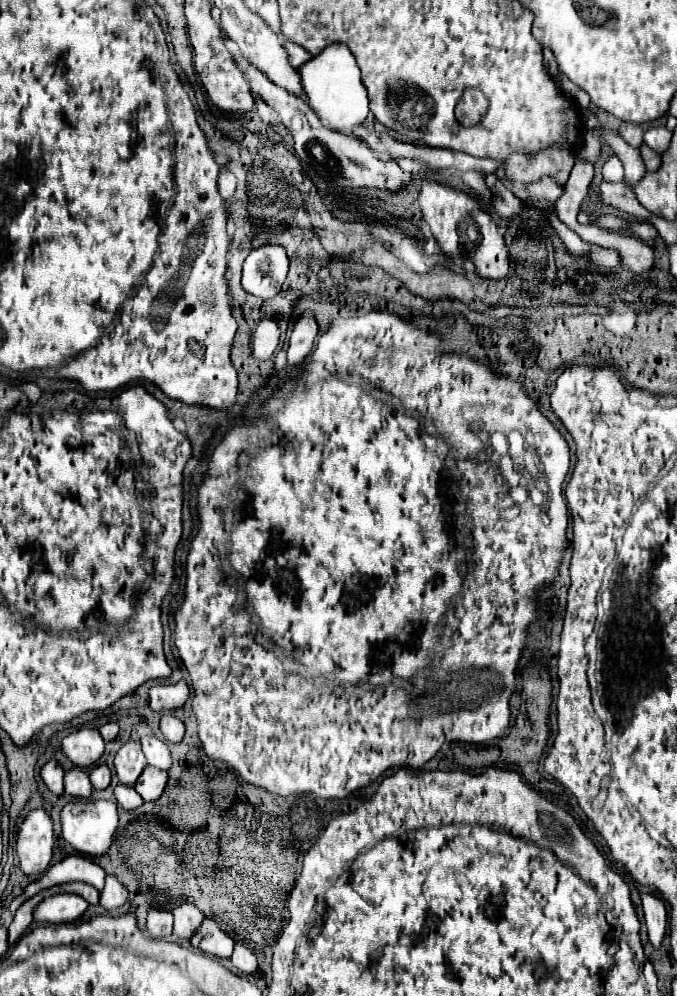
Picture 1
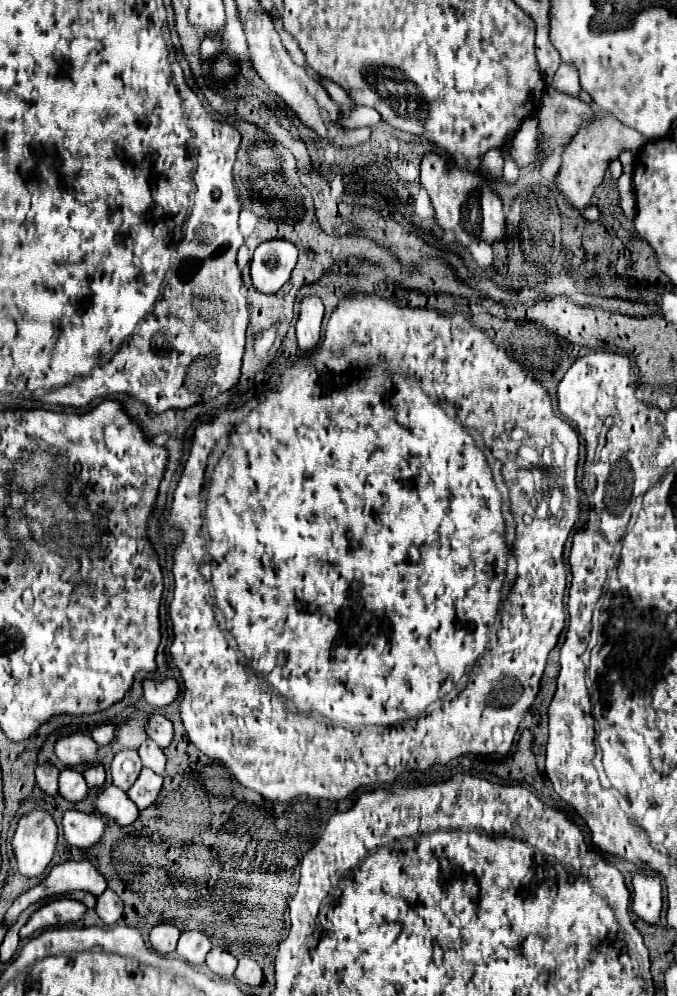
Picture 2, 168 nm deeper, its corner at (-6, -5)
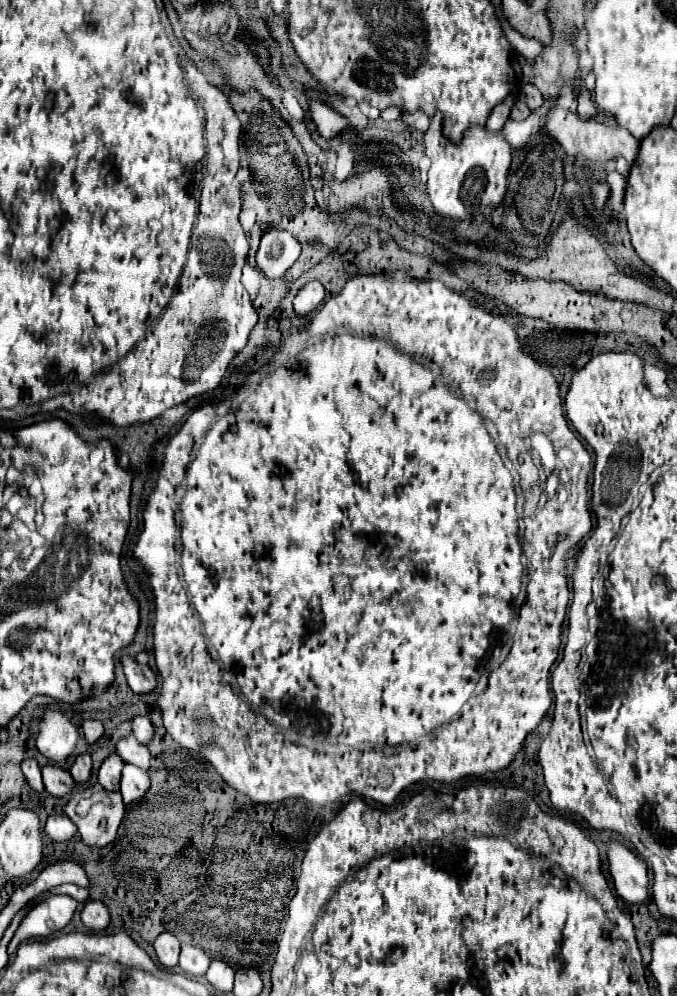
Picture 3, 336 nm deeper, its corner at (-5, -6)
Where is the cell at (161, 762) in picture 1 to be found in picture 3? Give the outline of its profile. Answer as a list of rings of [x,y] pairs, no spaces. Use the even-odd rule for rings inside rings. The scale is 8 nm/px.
[[[133,735],[119,739],[117,743],[117,753],[125,759],[125,763],[131,763],[143,771],[149,771],[151,767],[151,753],[145,745],[141,745],[137,739],[133,739]]]

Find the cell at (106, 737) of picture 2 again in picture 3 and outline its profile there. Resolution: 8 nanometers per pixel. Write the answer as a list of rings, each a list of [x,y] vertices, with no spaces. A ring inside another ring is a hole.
[[[91,719],[91,721],[83,721],[81,729],[83,729],[83,735],[85,735],[85,741],[87,741],[87,743],[99,741],[99,739],[103,737],[103,733],[105,733],[103,723],[101,723],[101,721],[93,721],[93,719]]]

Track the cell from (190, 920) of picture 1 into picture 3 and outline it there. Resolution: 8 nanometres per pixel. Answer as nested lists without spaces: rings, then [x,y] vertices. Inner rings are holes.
[[[183,945],[181,947],[181,957],[179,957],[179,969],[183,973],[195,975],[195,977],[203,977],[207,967],[209,967],[209,957],[203,949],[193,947],[193,945]]]

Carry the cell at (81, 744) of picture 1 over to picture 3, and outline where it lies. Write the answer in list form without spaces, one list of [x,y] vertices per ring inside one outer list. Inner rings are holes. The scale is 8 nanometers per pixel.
[[[47,711],[39,725],[37,749],[53,763],[65,763],[79,741],[79,729],[59,711]]]

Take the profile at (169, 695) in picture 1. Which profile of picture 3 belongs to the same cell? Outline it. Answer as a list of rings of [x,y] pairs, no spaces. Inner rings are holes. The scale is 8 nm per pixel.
[[[123,657],[121,663],[123,663],[123,671],[127,675],[127,683],[133,693],[145,695],[157,687],[157,675],[149,665],[141,665],[131,657]]]

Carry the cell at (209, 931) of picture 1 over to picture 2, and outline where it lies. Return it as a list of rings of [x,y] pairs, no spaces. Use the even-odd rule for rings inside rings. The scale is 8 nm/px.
[[[212,948],[206,958],[206,966],[220,978],[230,978],[238,966],[236,958],[220,948]]]

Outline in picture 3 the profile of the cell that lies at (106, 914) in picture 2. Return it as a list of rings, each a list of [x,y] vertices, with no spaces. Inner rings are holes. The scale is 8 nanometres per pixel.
[[[91,899],[85,909],[81,911],[81,921],[93,929],[93,931],[101,931],[109,925],[111,921],[111,915],[109,915],[109,907],[103,903],[103,901],[95,901]]]

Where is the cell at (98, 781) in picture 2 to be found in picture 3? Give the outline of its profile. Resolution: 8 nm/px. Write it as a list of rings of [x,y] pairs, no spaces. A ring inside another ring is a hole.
[[[79,755],[69,771],[71,771],[71,775],[77,783],[87,783],[91,779],[91,771],[93,771],[91,757],[89,755]]]

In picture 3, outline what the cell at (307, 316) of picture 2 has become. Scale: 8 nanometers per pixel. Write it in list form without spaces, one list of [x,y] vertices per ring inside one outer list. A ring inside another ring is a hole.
[[[309,281],[293,299],[293,309],[297,315],[309,315],[311,311],[315,311],[319,307],[319,303],[325,297],[325,289],[319,281]]]

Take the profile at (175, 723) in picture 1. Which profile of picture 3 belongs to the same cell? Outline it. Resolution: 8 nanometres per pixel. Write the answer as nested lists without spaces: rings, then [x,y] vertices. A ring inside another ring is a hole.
[[[135,717],[133,719],[133,735],[135,735],[135,739],[139,739],[139,743],[147,745],[155,735],[155,727],[153,727],[151,719],[149,717]]]

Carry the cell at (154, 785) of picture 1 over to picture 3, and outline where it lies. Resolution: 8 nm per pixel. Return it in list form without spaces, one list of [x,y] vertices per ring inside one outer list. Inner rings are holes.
[[[125,765],[123,767],[123,779],[121,779],[121,795],[123,803],[131,805],[133,801],[141,799],[149,791],[151,779],[149,773],[135,767],[135,765]]]

